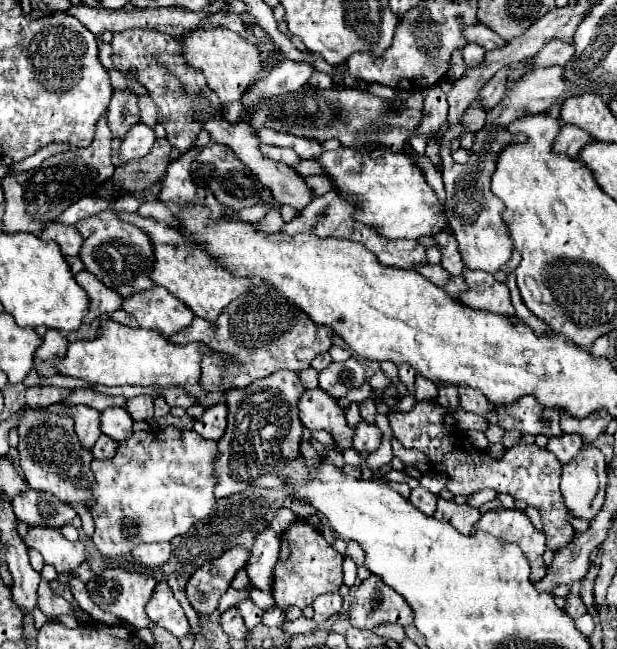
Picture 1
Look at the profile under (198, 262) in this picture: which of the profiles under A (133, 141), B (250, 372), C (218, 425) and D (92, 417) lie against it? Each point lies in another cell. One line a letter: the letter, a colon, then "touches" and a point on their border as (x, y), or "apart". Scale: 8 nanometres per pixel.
A: apart
B: touches (225, 306)
C: apart
D: apart

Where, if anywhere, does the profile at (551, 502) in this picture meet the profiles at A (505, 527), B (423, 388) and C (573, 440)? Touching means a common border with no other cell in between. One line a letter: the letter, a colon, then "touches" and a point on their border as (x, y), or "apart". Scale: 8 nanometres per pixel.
A: touches (544, 539)
B: touches (426, 401)
C: touches (553, 455)

